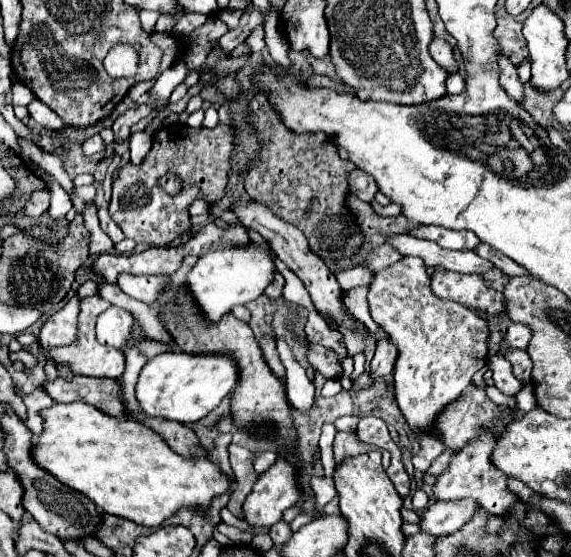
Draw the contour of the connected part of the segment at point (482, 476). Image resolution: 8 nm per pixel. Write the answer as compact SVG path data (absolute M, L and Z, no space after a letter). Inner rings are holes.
M498 421L492 429L486 429L482 437L474 439L468 447L464 447L450 463L450 467L436 479L432 491L434 491L434 499L436 501L452 501L452 499L466 499L472 497L476 499L486 511L490 511L492 515L504 515L508 513L508 507L516 501L514 495L508 491L506 487L506 477L496 471L496 467L490 463L490 453L498 441L498 437L502 435L502 431L506 431L506 427Z

